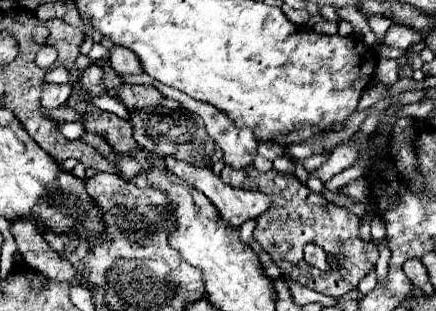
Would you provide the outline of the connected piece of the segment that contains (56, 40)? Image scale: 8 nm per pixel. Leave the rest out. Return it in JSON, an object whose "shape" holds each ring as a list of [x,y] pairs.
{"shape":[[[51,19],[51,21],[45,21],[43,25],[51,31],[45,45],[51,45],[51,47],[55,47],[59,51],[55,67],[67,65],[69,71],[75,69],[75,59],[79,55],[79,47],[83,43],[85,31],[77,29],[77,27],[71,27],[69,23],[65,23],[61,19]]]}

